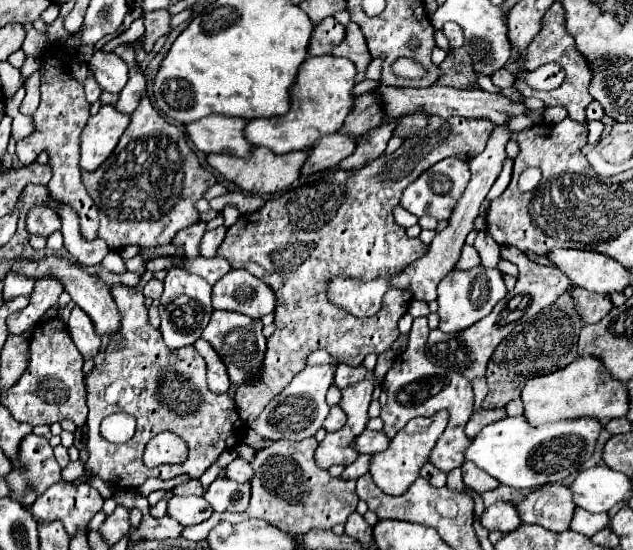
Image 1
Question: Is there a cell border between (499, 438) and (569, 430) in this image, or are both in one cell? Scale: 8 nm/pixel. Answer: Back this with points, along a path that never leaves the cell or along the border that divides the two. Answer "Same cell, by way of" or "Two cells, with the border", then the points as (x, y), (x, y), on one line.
Same cell, by way of (535, 438)

